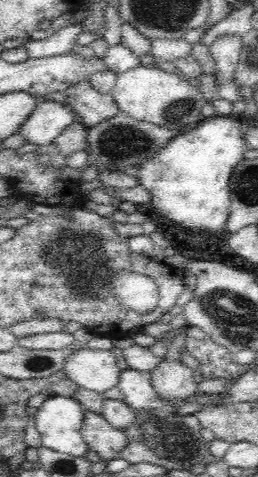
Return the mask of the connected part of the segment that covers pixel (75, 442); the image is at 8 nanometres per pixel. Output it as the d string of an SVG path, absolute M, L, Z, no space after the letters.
M48 396L48 399L37 408L37 412L32 418L41 436L41 444L56 452L63 452L70 456L84 458L86 450L88 450L88 445L85 443L83 434L81 433L84 410L85 408L73 396Z

